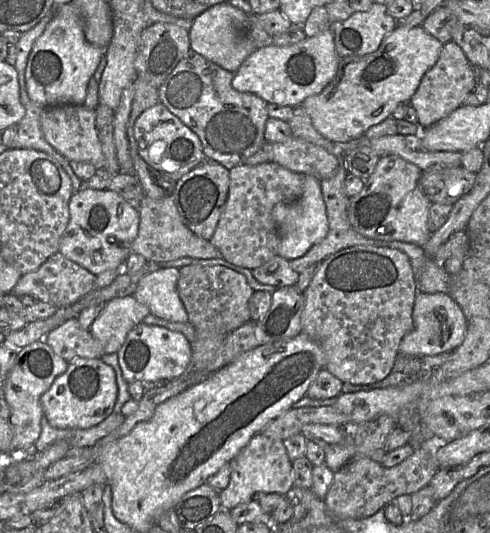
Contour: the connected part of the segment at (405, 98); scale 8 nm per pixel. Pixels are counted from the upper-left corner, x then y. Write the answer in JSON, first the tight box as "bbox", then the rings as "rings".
{"bbox":[301,26,443,143],"rings":[[[398,26],[381,42],[374,53],[365,56],[341,58],[336,74],[317,95],[306,98],[301,106],[311,119],[314,128],[332,143],[345,143],[361,137],[366,131],[386,118],[400,104],[409,102],[423,75],[437,62],[443,44],[421,26]]]}

